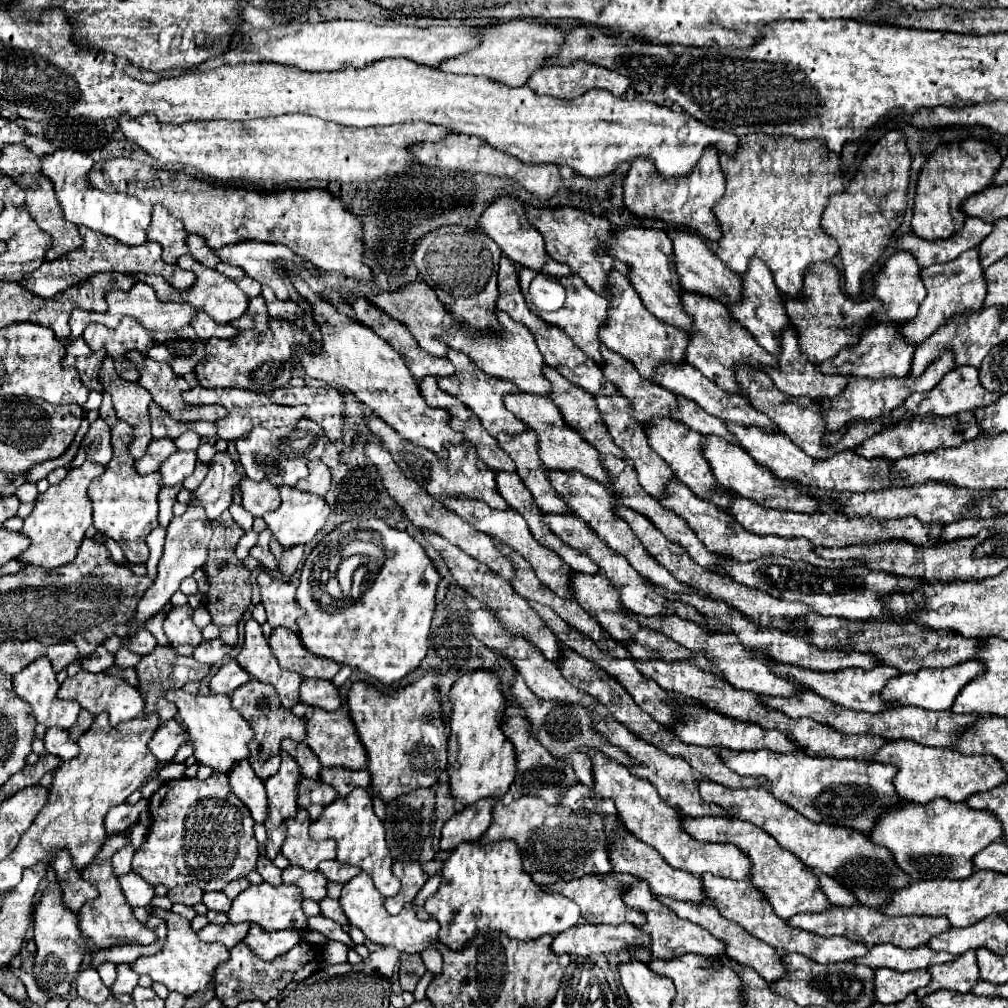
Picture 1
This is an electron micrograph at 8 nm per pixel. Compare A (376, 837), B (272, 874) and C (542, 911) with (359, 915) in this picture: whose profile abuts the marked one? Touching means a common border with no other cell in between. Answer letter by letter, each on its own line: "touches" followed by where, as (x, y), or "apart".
A: touches (374, 884)
B: apart
C: touches (439, 928)

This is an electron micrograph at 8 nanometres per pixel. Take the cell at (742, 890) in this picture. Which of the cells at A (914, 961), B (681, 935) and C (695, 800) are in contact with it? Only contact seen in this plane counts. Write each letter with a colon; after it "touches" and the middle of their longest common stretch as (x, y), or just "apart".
A: touches (862, 956)
B: apart
C: apart

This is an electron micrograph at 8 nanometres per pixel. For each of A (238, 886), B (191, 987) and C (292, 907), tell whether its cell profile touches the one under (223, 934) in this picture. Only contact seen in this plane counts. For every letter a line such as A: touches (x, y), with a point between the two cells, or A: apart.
A: apart
B: touches (212, 942)
C: touches (240, 922)

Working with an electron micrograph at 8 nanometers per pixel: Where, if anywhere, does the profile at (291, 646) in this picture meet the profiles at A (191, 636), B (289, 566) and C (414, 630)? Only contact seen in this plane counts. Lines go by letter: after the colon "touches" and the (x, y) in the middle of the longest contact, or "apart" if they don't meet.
A: apart
B: apart
C: touches (315, 653)

